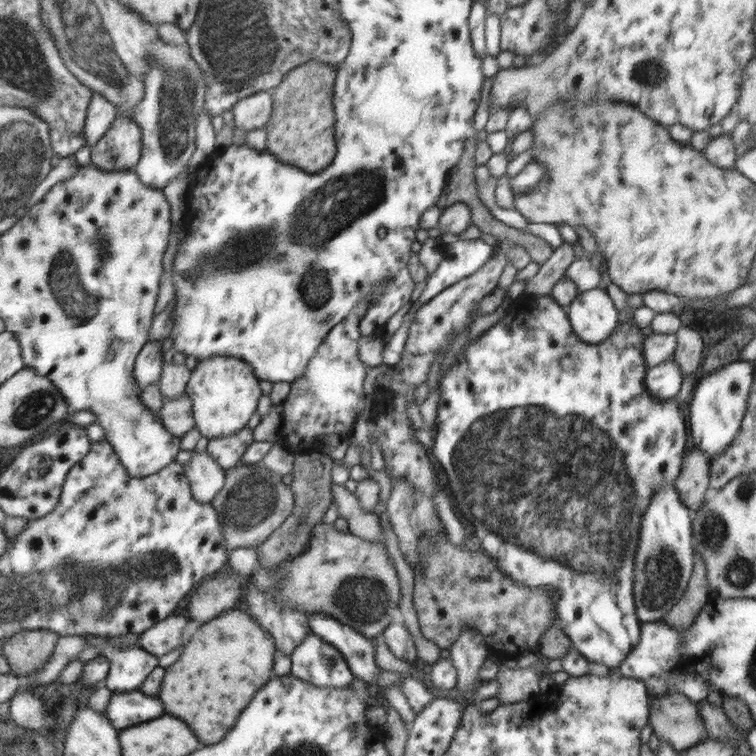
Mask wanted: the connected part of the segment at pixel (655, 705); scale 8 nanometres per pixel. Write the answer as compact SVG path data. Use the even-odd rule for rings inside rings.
M681 694L657 698L651 704L650 719L652 732L659 740L667 741L676 752L685 751L687 748L695 746L699 741L703 741L708 736L705 724L702 717L699 716L695 704L691 703Z

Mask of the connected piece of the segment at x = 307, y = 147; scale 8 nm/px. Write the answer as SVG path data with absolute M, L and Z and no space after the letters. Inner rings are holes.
M309 60L309 62L303 63L302 66L299 66L295 68L295 70L292 70L290 73L288 73L286 75L286 79L281 84L279 84L279 86L273 89L272 98L274 99L274 112L272 113L271 122L268 124L267 132L269 137L283 136L283 157L280 158L280 160L282 160L287 165L299 164L299 166L301 166L301 170L309 173L317 173L319 171L323 171L323 168L327 168L327 166L329 166L329 164L333 162L333 158L335 158L335 154L337 154L337 150L335 150L335 132L334 132L337 120L337 118L335 117L335 110L334 110L334 89L335 89L335 80L337 78L337 75L338 75L338 68L335 66L331 66L329 62L319 62L319 60ZM295 106L299 106L299 110L307 114L307 124L305 124L305 128L303 128L303 122L301 122L301 124L291 124L291 128L289 128L289 124L287 124L287 126L283 124L283 118L289 118L289 116L291 116L291 110L293 110Z

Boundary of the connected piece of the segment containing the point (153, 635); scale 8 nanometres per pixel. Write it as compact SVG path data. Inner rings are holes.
M171 615L141 635L139 645L155 656L165 656L179 648L179 644L185 644L183 630L189 626L189 621L190 618Z

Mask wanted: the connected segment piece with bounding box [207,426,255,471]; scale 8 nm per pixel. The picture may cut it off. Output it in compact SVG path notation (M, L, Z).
M249 426L229 436L210 439L207 451L228 471L241 464L245 451L255 442L254 431Z

